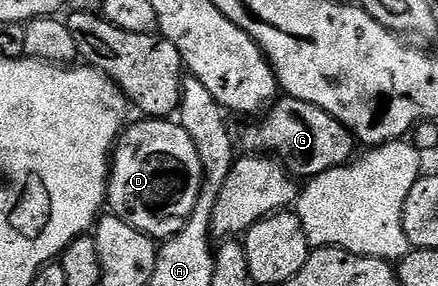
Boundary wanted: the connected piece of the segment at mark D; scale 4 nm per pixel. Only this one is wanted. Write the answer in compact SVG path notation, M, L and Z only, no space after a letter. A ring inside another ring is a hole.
M139 118L139 121L128 123L124 127L120 137L115 141L115 151L110 157L111 176L107 179L107 203L110 215L121 218L121 222L129 222L129 226L133 226L133 230L141 230L146 236L151 237L156 242L162 242L170 238L173 234L177 234L185 226L185 222L192 213L193 206L197 204L200 187L203 185L203 171L201 170L201 160L197 154L197 148L193 146L193 138L189 138L189 134L180 124L171 118Z

